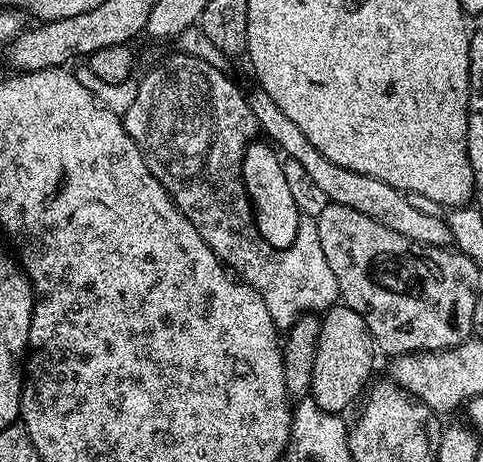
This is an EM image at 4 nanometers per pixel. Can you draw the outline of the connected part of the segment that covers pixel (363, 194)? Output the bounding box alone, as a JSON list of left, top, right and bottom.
[247,86,452,248]

